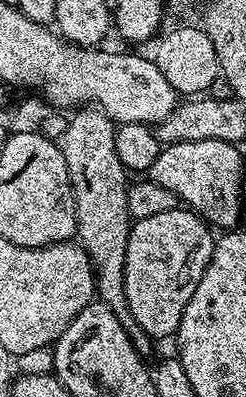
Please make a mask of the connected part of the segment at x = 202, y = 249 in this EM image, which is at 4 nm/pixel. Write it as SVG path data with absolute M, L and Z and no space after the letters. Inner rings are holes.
M178 205L130 226L125 254L125 296L129 316L150 340L176 336L183 309L213 256L215 235L194 211ZM210 231L210 232L209 232Z

